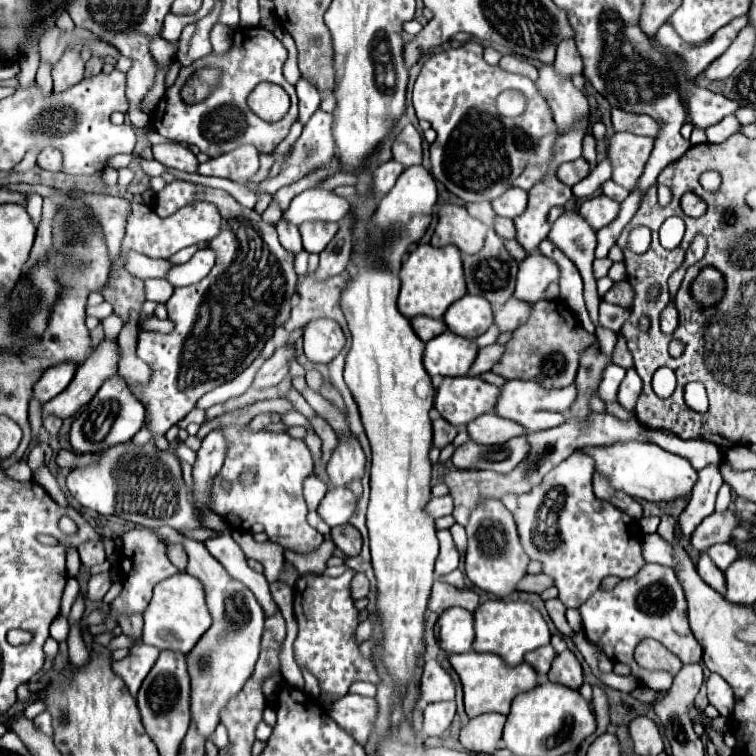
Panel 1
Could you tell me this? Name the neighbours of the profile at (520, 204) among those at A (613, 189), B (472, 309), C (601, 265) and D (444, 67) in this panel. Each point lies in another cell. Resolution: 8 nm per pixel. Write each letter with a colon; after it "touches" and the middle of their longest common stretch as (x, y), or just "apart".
A: apart
B: apart
C: apart
D: touches (507, 190)

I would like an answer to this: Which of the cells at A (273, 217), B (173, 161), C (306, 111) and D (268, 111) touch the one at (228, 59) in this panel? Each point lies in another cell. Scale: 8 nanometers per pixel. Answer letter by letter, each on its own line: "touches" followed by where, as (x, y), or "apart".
A: apart
B: touches (182, 143)
C: touches (297, 101)
D: touches (259, 116)

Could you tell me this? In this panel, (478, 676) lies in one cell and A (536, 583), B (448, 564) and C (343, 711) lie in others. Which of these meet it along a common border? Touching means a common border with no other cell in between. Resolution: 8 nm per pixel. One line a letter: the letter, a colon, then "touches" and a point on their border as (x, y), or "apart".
A: apart
B: apart
C: apart

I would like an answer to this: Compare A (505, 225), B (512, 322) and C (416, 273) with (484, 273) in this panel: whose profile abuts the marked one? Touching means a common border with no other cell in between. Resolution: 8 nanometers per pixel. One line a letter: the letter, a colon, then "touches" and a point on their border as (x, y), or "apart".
A: touches (498, 233)
B: touches (504, 303)
C: touches (463, 273)

